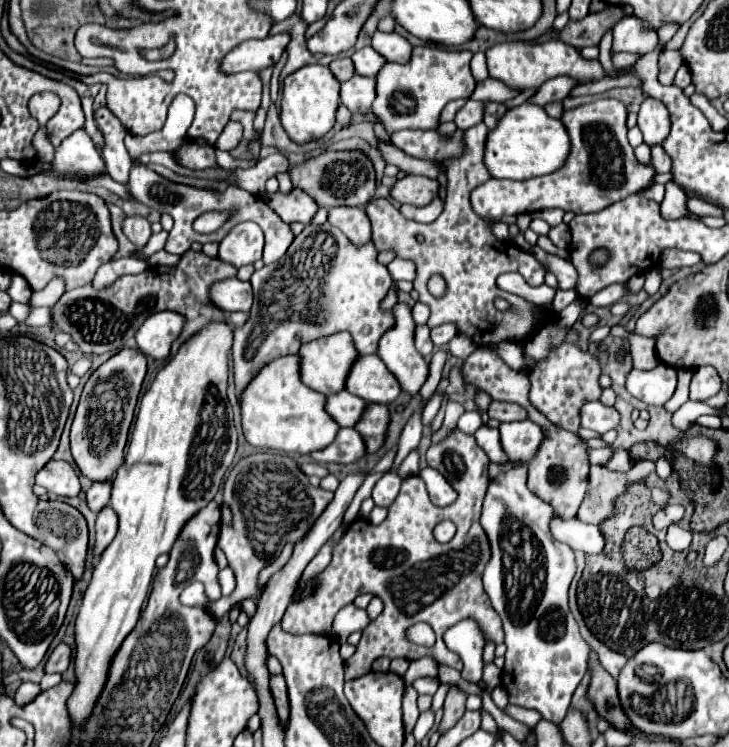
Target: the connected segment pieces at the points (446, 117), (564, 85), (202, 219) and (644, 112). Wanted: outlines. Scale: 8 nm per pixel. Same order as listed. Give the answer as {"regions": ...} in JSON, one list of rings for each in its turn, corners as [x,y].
{"regions":[[[[455,99],[455,101],[447,103],[447,107],[445,107],[443,113],[441,113],[441,121],[443,121],[443,123],[445,123],[445,121],[453,121],[455,115],[457,115],[457,111],[459,111],[459,107],[463,107],[463,103],[467,103],[467,99]]],[[[555,77],[555,79],[549,79],[547,83],[543,83],[543,87],[537,89],[537,93],[533,97],[527,99],[527,103],[535,103],[535,105],[541,105],[545,107],[547,103],[553,103],[553,101],[561,101],[569,95],[569,91],[575,87],[577,83],[569,77]]],[[[207,211],[195,219],[193,229],[197,233],[213,233],[215,229],[223,227],[231,219],[231,213],[233,211]]],[[[645,97],[639,109],[637,125],[643,131],[647,145],[661,143],[669,133],[669,111],[667,107],[663,107],[663,101],[655,97]]]]}

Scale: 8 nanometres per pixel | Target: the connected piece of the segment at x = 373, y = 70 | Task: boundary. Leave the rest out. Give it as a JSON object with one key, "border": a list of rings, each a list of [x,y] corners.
{"border":[[[363,47],[363,49],[355,51],[355,55],[351,59],[355,63],[355,71],[359,75],[367,75],[367,77],[375,77],[381,71],[383,63],[387,63],[373,47]]]}

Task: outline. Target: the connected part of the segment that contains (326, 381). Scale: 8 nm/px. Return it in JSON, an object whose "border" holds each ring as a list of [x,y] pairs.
{"border":[[[339,331],[335,335],[327,335],[321,339],[315,339],[311,343],[305,343],[299,351],[301,355],[301,379],[307,383],[307,387],[323,393],[333,395],[345,389],[345,379],[351,371],[351,363],[355,363],[355,357],[359,357],[359,351],[355,351],[355,343],[347,331]]]}

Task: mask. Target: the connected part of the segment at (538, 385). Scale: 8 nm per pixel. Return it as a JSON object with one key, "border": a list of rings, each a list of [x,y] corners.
{"border":[[[569,327],[563,343],[559,343],[559,347],[551,347],[551,355],[547,355],[543,363],[535,359],[525,359],[525,365],[521,369],[531,381],[531,395],[529,395],[531,403],[541,413],[545,413],[551,423],[567,431],[579,431],[581,427],[579,411],[583,403],[599,399],[603,391],[599,385],[601,361],[597,359],[595,353],[583,351],[577,343],[579,343],[579,333],[573,327]]]}

